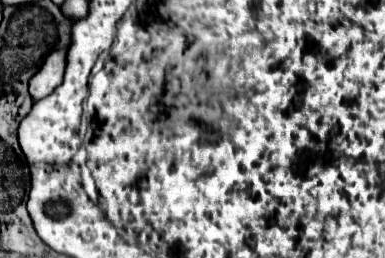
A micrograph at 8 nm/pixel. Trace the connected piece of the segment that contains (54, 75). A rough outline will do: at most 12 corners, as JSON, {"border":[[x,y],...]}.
{"border":[[67,48],[47,56],[29,80],[33,100],[45,98],[63,82]]}

